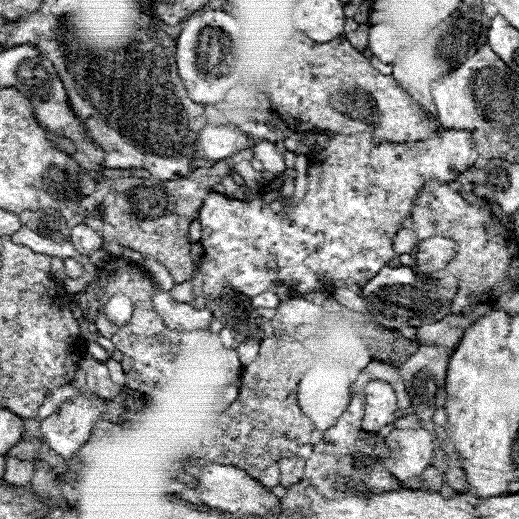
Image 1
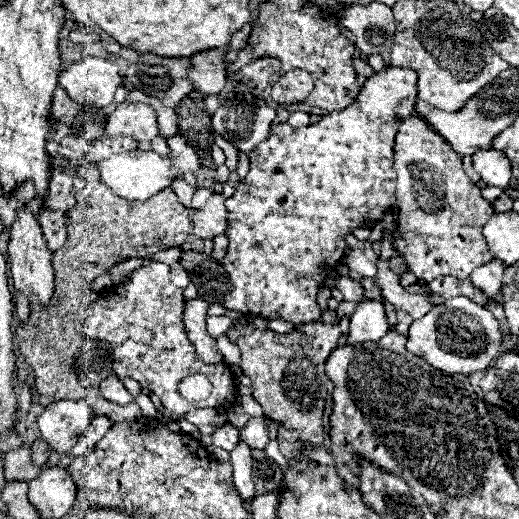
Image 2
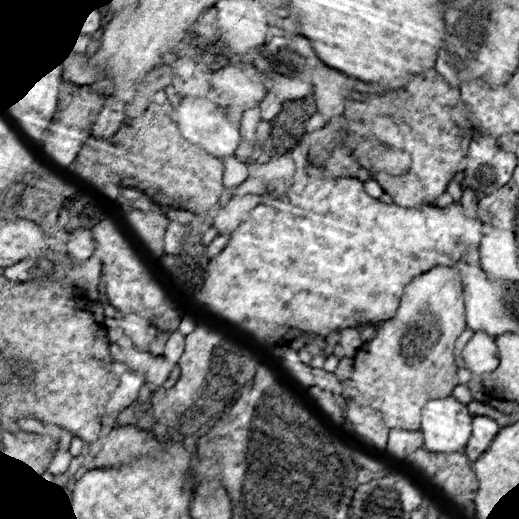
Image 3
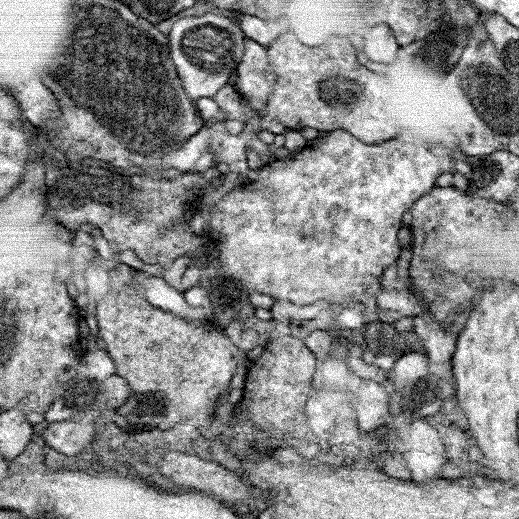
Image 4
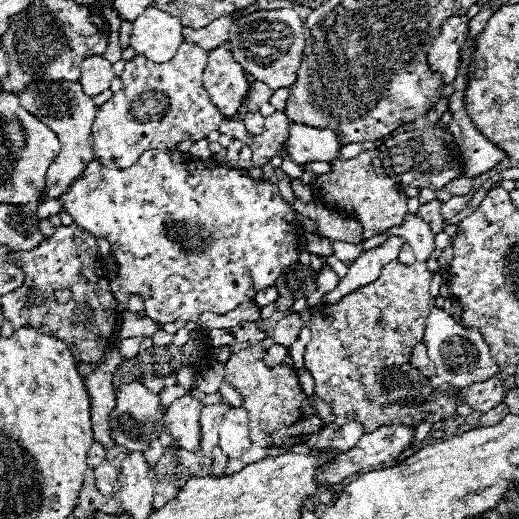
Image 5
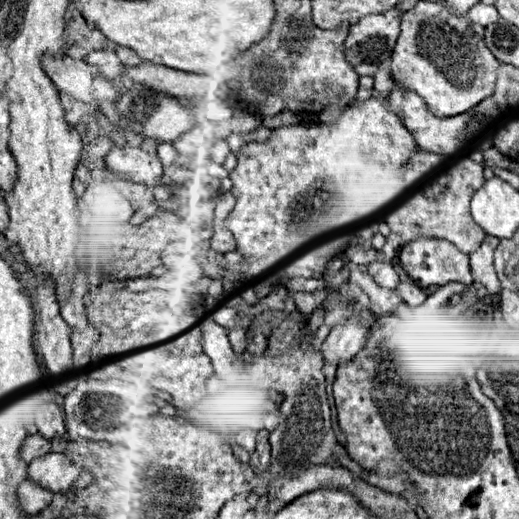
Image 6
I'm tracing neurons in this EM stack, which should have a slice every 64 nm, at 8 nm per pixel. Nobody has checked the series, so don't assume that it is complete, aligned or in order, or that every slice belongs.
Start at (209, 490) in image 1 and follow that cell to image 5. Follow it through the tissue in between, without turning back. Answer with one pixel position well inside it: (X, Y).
(385, 443)

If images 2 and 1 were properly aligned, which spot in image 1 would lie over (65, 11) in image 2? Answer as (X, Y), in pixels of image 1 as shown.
(475, 489)

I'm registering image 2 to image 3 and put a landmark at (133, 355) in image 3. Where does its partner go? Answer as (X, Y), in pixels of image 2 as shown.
(226, 436)

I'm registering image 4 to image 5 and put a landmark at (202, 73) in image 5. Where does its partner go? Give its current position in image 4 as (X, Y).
(277, 65)

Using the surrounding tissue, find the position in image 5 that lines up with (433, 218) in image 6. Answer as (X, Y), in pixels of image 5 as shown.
(186, 94)

